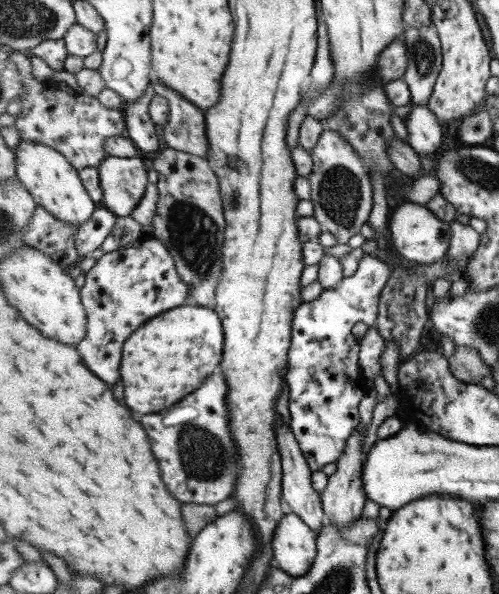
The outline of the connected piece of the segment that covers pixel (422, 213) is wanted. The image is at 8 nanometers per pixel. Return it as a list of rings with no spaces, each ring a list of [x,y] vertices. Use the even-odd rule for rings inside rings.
[[[403,202],[388,218],[388,232],[396,251],[408,261],[418,264],[432,264],[444,260],[452,246],[452,224],[442,221],[428,209],[428,206]]]

